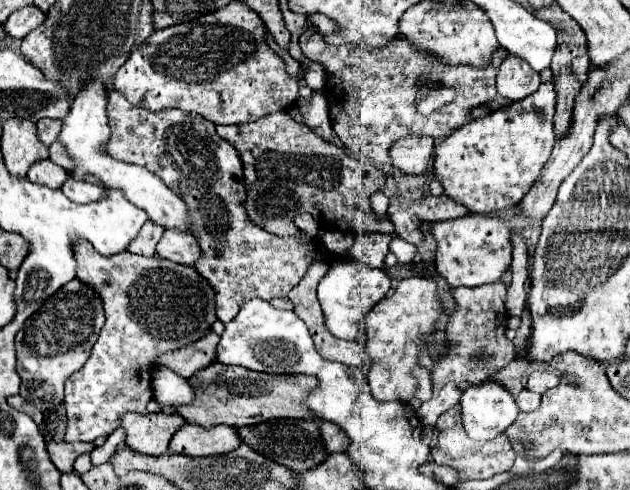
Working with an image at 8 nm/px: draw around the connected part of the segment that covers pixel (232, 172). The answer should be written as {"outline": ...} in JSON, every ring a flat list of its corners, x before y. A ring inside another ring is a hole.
{"outline":[[114,90,108,102,108,124,110,140,106,142,106,154,114,160,148,168,188,204,194,222,194,238,202,248,202,258,194,268,214,288,216,312,224,324,232,320,250,298,272,300,276,296,288,296,314,260,320,258,328,264,338,260,338,256,322,248,318,240,302,244,298,240,302,234,280,238,264,232,246,218,242,160,238,160,234,146,222,140,216,134,216,126,206,118,182,110,150,112,132,106]]}

